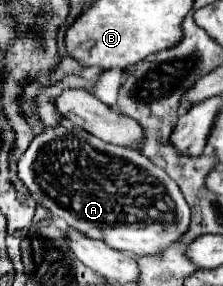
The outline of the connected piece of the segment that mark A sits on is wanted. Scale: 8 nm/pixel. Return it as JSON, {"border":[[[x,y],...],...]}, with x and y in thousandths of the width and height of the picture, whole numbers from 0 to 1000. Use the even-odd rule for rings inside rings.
{"border":[[[278,437],[206,444],[90,549],[81,619],[197,731],[287,766],[305,794],[395,822],[404,836],[448,836],[520,878],[565,878],[628,899],[717,892],[771,850],[807,843],[852,794],[852,724],[807,654],[717,584],[610,521],[466,500],[386,458],[314,465]]]}

